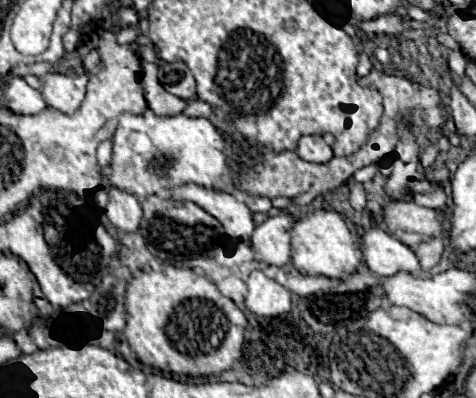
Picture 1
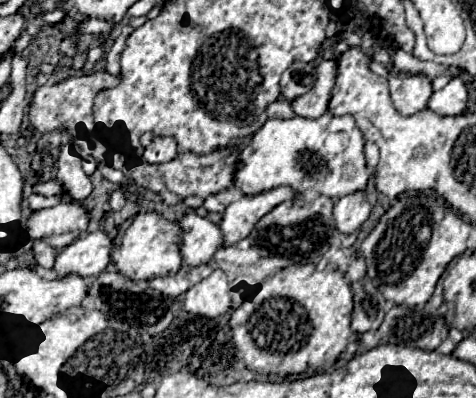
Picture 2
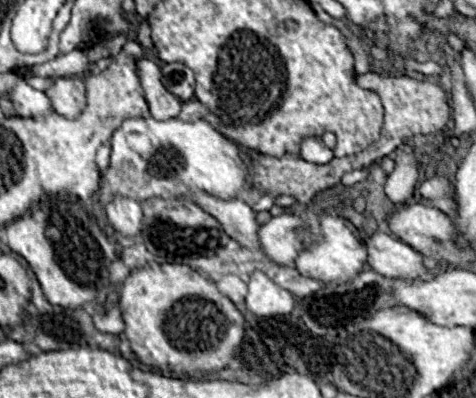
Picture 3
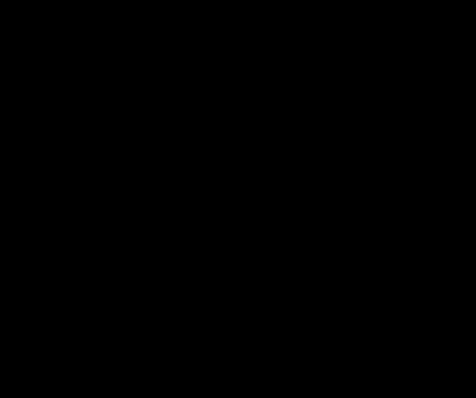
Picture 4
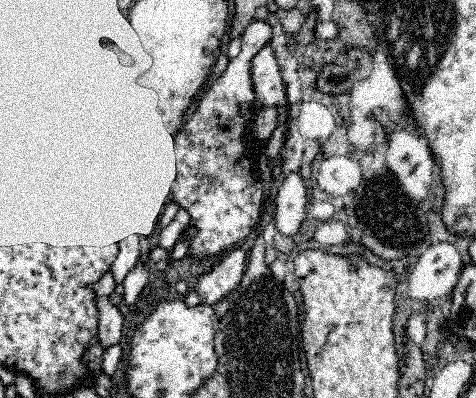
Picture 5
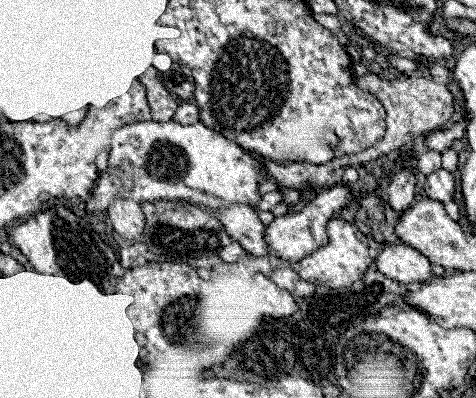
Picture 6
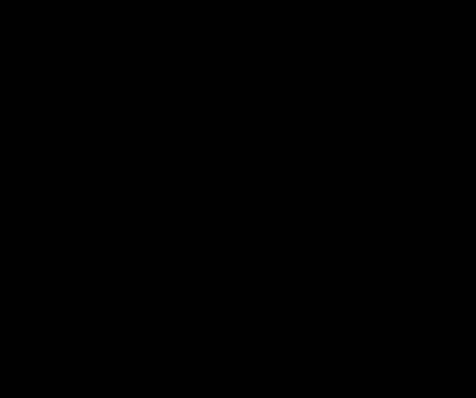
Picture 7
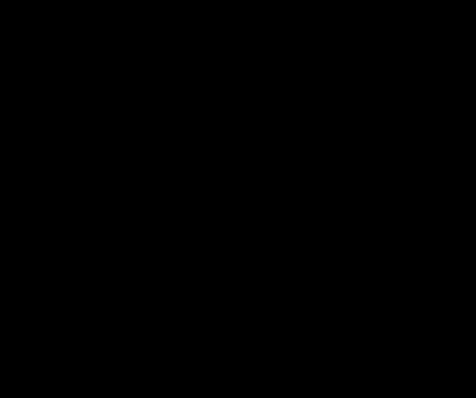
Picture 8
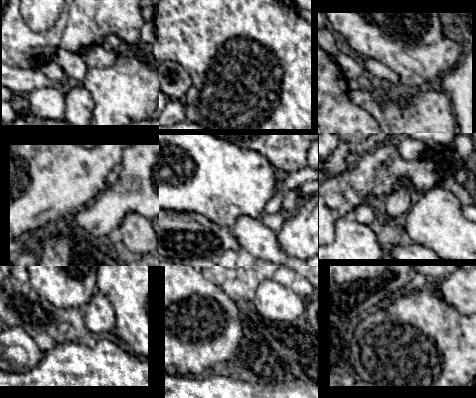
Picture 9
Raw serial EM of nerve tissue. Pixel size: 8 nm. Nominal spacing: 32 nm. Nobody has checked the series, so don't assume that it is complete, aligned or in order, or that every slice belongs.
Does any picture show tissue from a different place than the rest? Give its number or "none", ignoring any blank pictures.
5

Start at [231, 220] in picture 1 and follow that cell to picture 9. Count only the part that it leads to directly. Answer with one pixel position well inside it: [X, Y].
[255, 237]

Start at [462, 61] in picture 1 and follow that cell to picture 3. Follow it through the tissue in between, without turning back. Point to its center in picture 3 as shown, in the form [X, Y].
[468, 117]

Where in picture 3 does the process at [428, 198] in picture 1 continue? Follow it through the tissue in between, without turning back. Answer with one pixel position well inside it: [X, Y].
[445, 205]

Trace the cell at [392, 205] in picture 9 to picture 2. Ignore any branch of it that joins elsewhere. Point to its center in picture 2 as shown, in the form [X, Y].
[76, 185]

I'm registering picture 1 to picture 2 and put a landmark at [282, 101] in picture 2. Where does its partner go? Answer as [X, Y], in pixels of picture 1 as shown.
[193, 101]

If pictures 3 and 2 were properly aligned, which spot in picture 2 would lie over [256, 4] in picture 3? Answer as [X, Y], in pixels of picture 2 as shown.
[219, 4]

